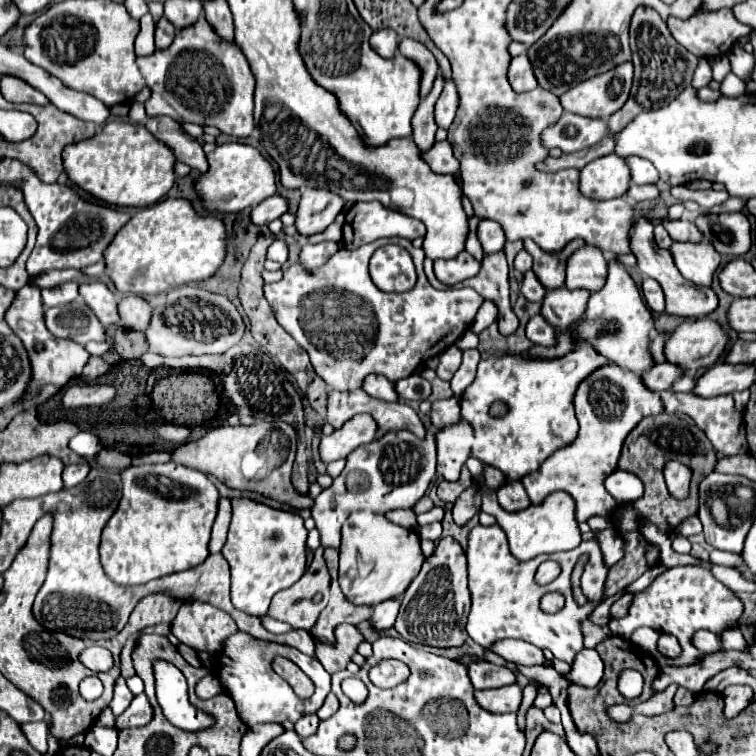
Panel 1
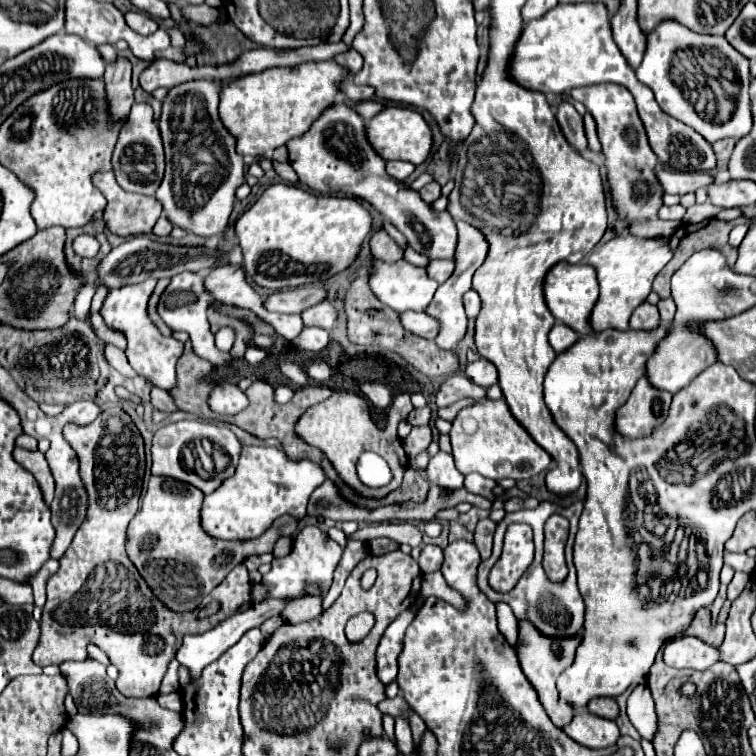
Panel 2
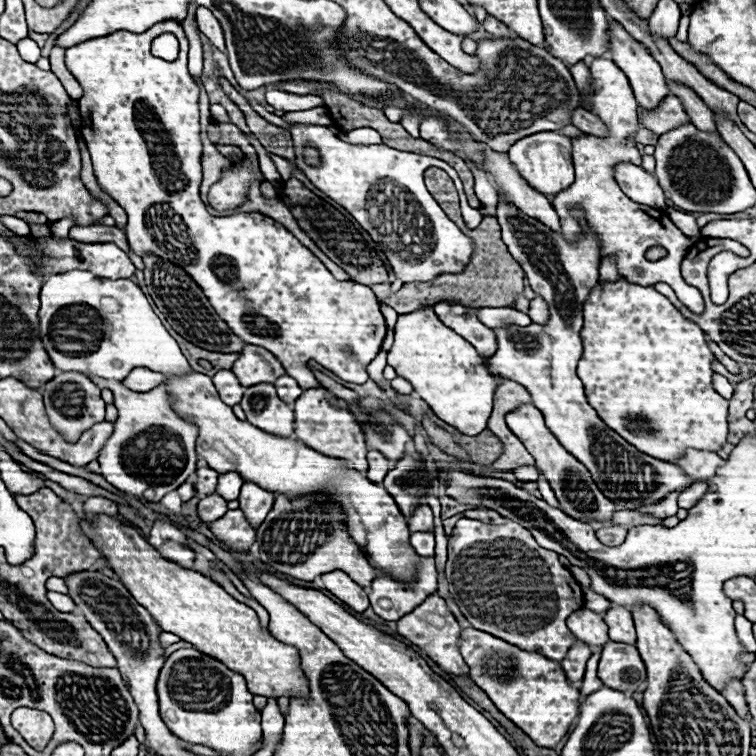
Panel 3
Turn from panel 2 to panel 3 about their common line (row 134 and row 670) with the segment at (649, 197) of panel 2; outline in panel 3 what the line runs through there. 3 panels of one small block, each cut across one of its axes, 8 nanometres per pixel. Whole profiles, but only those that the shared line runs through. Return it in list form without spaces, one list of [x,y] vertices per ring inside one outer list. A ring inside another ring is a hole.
[[[608,640],[602,646],[598,676],[602,678],[604,686],[628,692],[636,690],[646,680],[646,666],[634,644]]]

